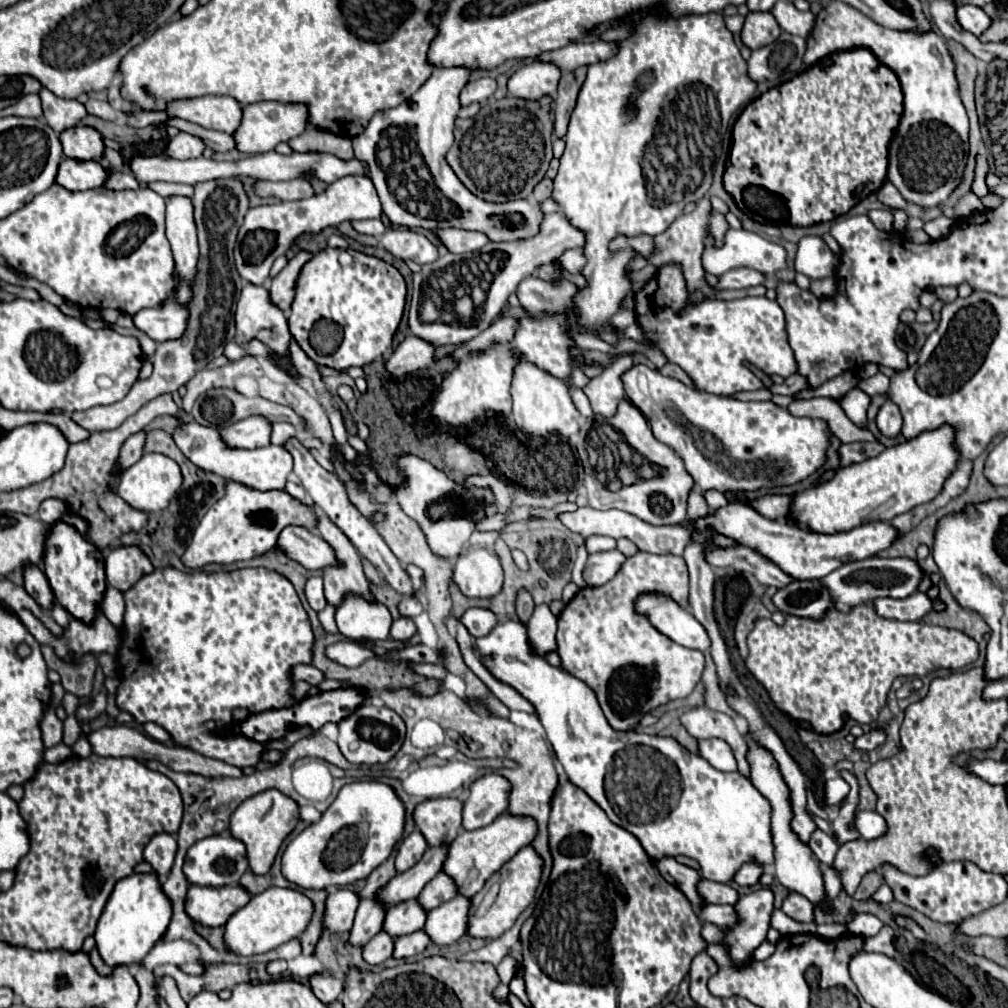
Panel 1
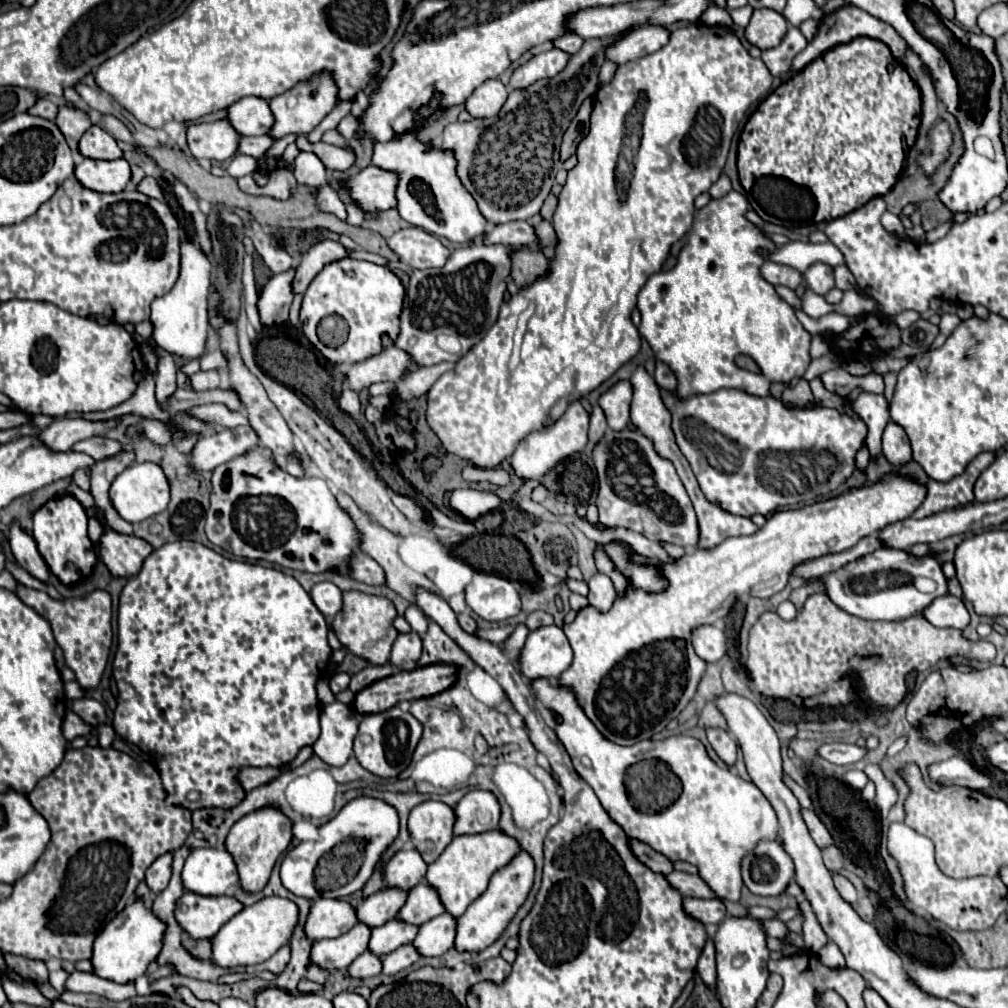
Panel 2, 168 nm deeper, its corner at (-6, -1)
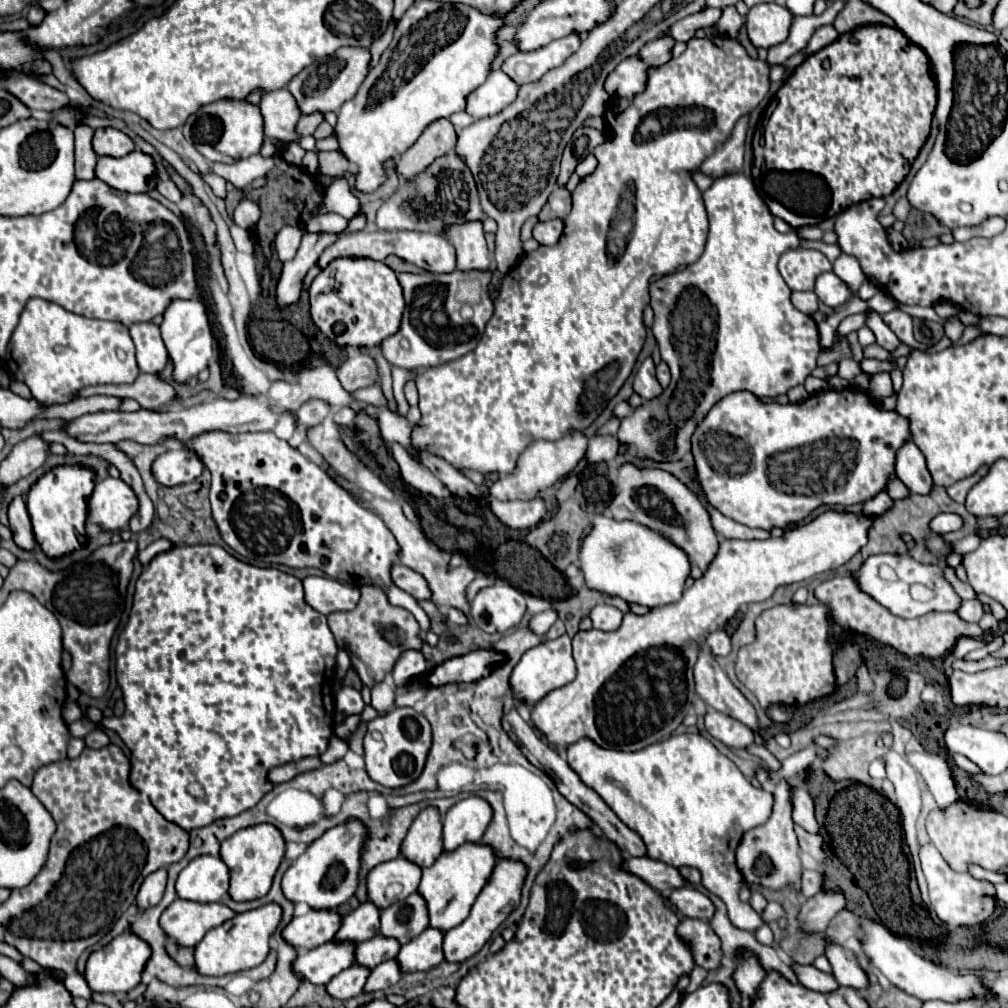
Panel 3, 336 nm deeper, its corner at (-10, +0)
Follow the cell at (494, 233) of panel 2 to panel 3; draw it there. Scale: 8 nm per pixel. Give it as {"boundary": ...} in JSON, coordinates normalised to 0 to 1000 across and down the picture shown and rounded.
{"boundary":[[[548,217],[530,223],[530,237],[536,243],[552,243],[560,231],[560,217]]]}

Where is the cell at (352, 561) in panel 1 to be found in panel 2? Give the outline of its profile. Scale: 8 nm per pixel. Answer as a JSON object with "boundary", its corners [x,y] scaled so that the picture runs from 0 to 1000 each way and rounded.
{"boundary":[[[345,585],[339,589],[341,589],[341,605],[337,605],[337,609],[333,609],[331,615],[327,617],[335,635],[349,649],[363,653],[369,659],[383,659],[387,653],[389,637],[395,631],[395,627],[389,623],[389,615],[393,613],[391,599],[385,593],[367,591],[355,585]]]}

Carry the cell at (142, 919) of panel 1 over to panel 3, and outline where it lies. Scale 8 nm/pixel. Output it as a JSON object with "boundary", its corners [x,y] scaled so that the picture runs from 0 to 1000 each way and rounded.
{"boundary":[[[123,924],[121,928],[113,930],[105,939],[101,939],[99,943],[93,943],[87,949],[83,969],[85,969],[85,973],[87,973],[91,983],[99,983],[99,985],[125,985],[125,983],[133,981],[139,975],[139,967],[141,967],[141,961],[143,961],[147,949],[149,949],[147,936],[143,936],[133,926]]]}

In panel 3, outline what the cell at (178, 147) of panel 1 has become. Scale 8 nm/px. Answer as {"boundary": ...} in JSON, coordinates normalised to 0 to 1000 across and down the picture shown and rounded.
{"boundary":[[[214,100],[210,104],[202,104],[190,116],[187,116],[181,132],[196,152],[200,152],[206,160],[216,162],[234,162],[242,156],[254,154],[264,140],[258,106],[246,100]]]}

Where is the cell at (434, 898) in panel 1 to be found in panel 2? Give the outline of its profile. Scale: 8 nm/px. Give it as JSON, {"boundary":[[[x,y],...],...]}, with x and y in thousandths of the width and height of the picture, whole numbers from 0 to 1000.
{"boundary":[[[419,873],[417,879],[411,879],[407,883],[407,889],[399,899],[395,911],[411,919],[419,919],[421,915],[429,913],[438,905],[440,905],[440,897],[437,895],[437,889],[433,887],[433,883],[429,883],[429,879],[425,879],[425,875]]]}

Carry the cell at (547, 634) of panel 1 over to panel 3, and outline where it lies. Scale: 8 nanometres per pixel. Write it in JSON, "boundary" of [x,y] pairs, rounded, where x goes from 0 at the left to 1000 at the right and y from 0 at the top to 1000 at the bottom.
{"boundary":[[[558,630],[556,634],[540,636],[534,642],[530,642],[518,650],[516,658],[510,662],[508,672],[506,672],[506,686],[508,686],[508,691],[514,701],[528,701],[546,686],[563,680],[569,672],[571,672],[571,660],[569,660],[569,652],[567,652],[565,632]]]}

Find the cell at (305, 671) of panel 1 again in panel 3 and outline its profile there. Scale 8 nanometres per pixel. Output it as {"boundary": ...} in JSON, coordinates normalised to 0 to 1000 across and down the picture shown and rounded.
{"boundary":[[[341,682],[337,688],[335,688],[335,693],[333,693],[333,699],[339,707],[343,709],[357,709],[361,705],[361,695],[359,695],[359,689],[349,684],[349,682]]]}

